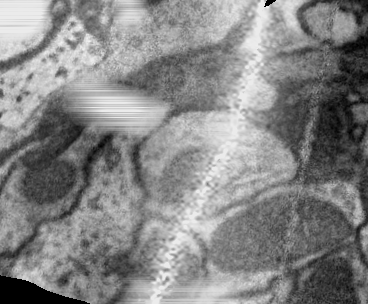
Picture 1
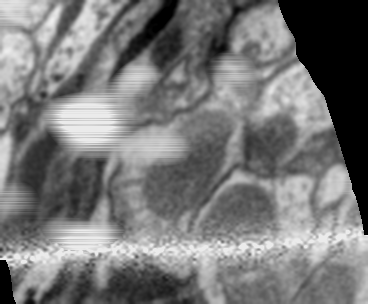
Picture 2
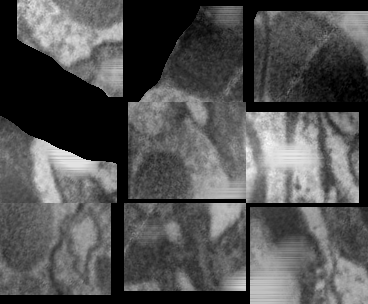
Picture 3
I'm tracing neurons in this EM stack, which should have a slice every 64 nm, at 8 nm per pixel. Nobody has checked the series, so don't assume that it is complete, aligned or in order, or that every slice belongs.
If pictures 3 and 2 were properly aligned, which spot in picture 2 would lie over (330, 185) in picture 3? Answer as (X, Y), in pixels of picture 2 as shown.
(78, 4)

